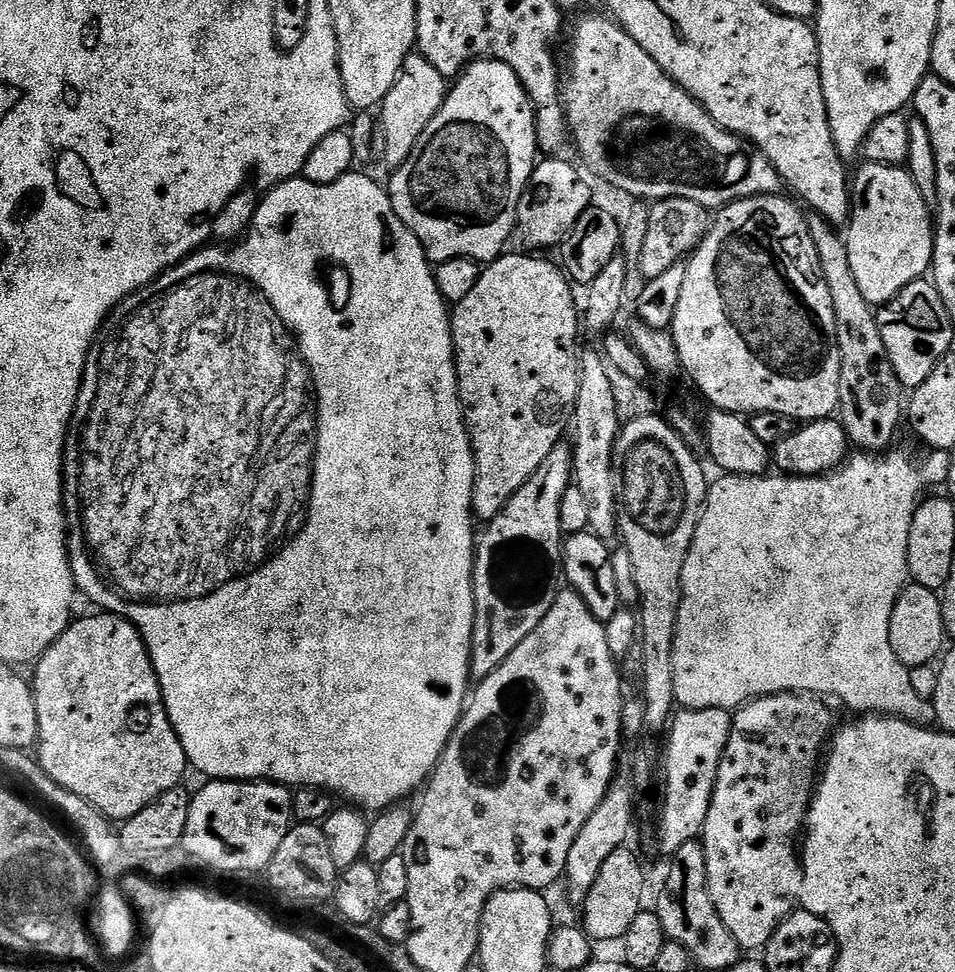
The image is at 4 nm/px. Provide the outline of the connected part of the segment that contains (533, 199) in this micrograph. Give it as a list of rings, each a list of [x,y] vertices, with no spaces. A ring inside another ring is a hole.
[[[544,159],[533,167],[530,182],[518,202],[516,215],[518,236],[521,236],[532,250],[552,248],[555,244],[556,247],[563,245],[570,230],[574,230],[574,222],[578,222],[578,218],[582,218],[584,211],[594,204],[592,188],[584,181],[583,171],[580,173],[568,160]]]

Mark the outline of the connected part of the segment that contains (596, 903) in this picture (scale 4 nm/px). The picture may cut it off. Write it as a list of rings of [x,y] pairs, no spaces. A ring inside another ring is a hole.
[[[628,846],[619,848],[610,854],[610,858],[606,858],[598,879],[594,881],[594,886],[590,886],[590,894],[584,899],[582,927],[593,941],[623,941],[626,930],[630,930],[634,918],[638,918],[642,910],[643,904],[640,903],[644,900],[644,868],[630,849]]]

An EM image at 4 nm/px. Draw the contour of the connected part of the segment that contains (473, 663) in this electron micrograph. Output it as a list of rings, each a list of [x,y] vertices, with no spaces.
[[[560,441],[555,444],[546,461],[542,462],[538,470],[531,475],[523,486],[510,498],[503,510],[493,520],[487,523],[486,532],[482,532],[476,547],[475,570],[472,575],[474,586],[474,634],[470,642],[470,670],[472,680],[479,682],[484,680],[514,650],[518,650],[518,642],[528,637],[546,618],[550,606],[554,606],[554,598],[562,590],[563,575],[563,543],[564,533],[561,530],[561,504],[562,494],[573,483],[572,452],[573,445]]]

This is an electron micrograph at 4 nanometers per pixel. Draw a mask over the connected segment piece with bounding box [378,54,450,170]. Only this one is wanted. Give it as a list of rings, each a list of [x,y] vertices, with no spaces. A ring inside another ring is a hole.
[[[413,54],[402,62],[402,71],[378,109],[378,132],[381,137],[384,135],[384,164],[388,170],[401,168],[406,158],[410,158],[414,146],[418,146],[418,138],[422,138],[422,130],[442,110],[449,87],[450,82],[424,56]]]

